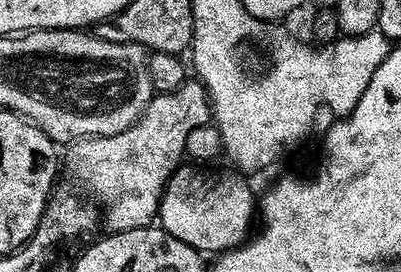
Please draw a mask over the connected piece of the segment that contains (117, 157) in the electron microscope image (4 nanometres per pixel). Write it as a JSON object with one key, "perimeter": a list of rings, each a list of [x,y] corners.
{"perimeter":[[[188,80],[173,92],[156,93],[142,116],[125,132],[117,132],[113,136],[100,138],[81,138],[78,142],[70,143],[66,147],[65,170],[71,173],[74,185],[86,197],[94,200],[100,211],[106,229],[111,232],[132,230],[138,226],[152,225],[153,219],[159,213],[159,201],[167,182],[173,172],[184,161],[187,149],[185,140],[189,132],[198,126],[206,126],[212,121],[211,100],[207,96],[207,89],[198,80]]]}

